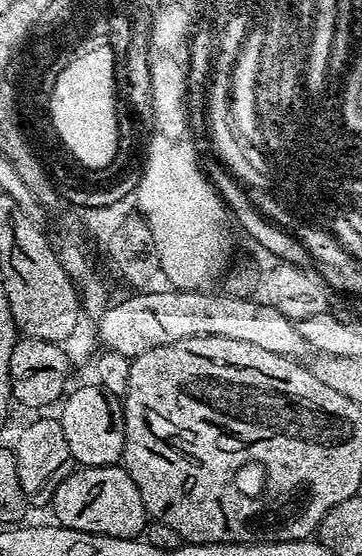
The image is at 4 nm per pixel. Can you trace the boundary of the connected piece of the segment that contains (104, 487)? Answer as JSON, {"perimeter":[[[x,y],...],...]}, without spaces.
{"perimeter":[[[121,465],[83,466],[70,471],[60,488],[56,488],[52,511],[53,521],[59,526],[67,526],[69,530],[79,530],[89,534],[103,534],[113,538],[138,538],[145,531],[148,515],[144,508],[144,500],[140,500],[140,488],[132,484],[132,476]]]}

